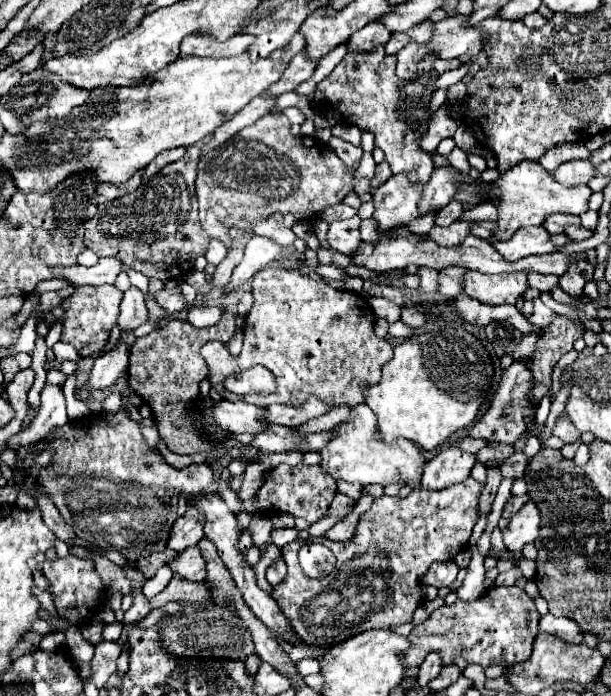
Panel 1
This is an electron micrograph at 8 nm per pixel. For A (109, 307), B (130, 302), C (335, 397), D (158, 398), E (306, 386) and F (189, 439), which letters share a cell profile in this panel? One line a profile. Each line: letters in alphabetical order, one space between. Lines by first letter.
A
B
C E
D F

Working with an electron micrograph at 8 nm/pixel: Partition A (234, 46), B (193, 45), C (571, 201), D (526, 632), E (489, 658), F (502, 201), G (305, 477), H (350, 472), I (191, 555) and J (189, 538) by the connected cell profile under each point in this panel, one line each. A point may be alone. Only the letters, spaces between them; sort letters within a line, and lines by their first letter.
A B
C F
D E
G
H
I
J

